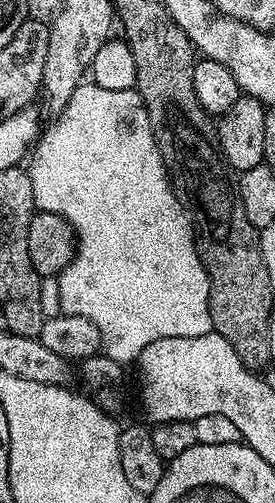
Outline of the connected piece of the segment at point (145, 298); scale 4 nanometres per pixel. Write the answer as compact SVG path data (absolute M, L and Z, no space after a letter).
M81 83L70 95L70 101L66 107L55 114L52 126L43 130L38 144L35 146L32 157L32 190L36 200L37 210L41 213L53 213L62 215L66 223L76 233L76 254L72 256L72 262L65 267L58 278L60 282L60 294L62 295L62 310L67 316L80 315L82 319L90 319L94 327L100 332L102 353L112 360L121 363L135 362L140 352L150 343L158 339L174 339L175 337L197 337L213 332L212 320L210 319L210 279L208 270L200 261L196 250L196 240L192 234L192 224L188 221L188 210L176 197L172 189L172 182L168 179L168 172L164 166L162 155L156 146L154 131L150 131L150 119L146 115L146 107L142 103L139 93L135 88L126 90L107 90L93 83Z

